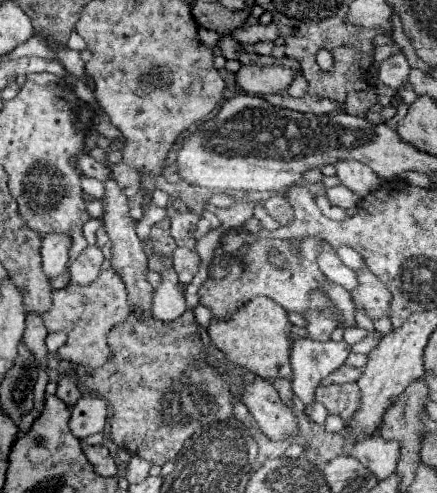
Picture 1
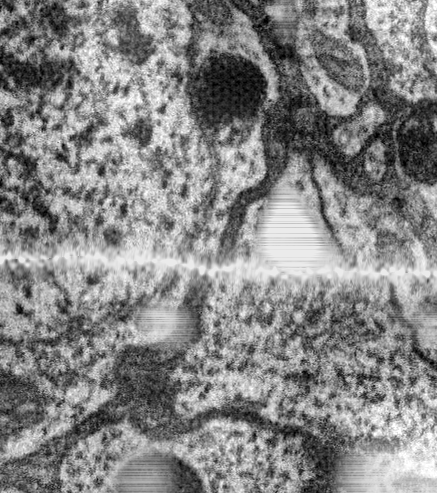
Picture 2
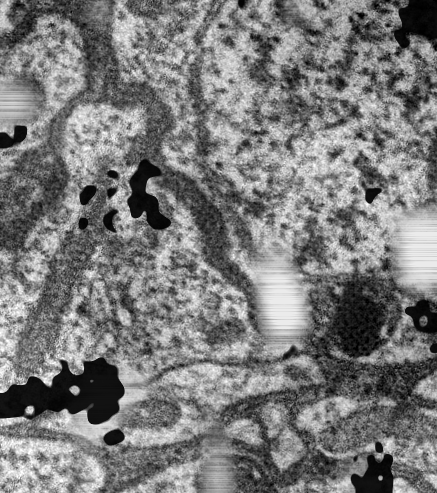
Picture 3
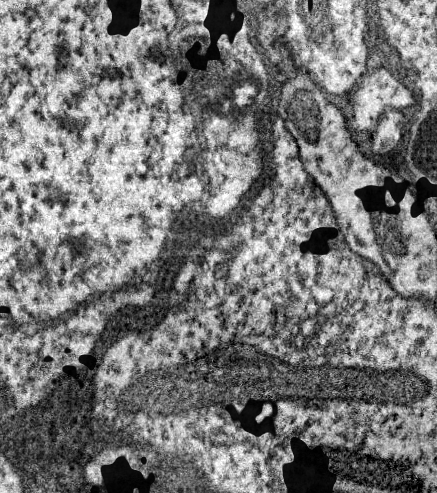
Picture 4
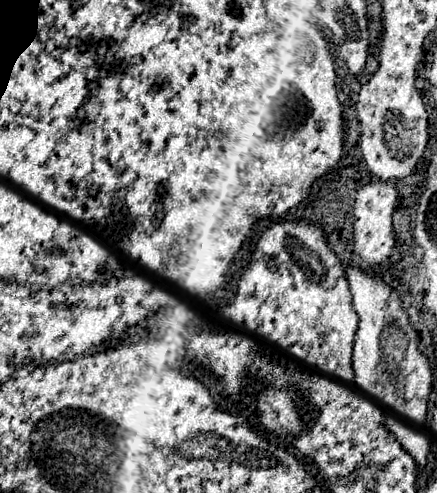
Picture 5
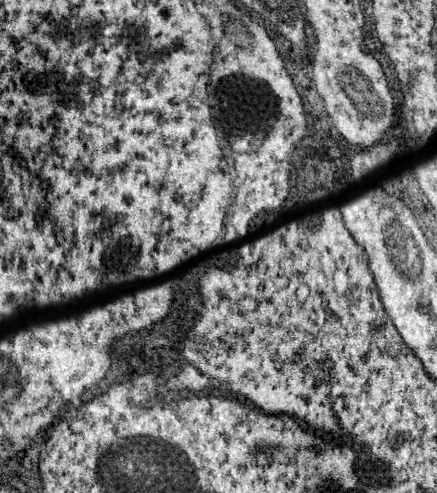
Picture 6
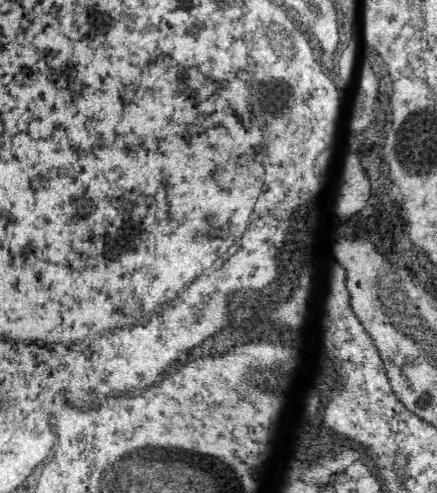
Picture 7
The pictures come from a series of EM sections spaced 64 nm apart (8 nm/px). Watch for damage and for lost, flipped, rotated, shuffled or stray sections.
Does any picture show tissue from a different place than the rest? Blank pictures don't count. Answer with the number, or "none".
1

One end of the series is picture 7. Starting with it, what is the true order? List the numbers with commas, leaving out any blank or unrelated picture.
7, 5, 6, 2, 3, 4

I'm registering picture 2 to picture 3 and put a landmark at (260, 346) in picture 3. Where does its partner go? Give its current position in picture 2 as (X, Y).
(289, 171)

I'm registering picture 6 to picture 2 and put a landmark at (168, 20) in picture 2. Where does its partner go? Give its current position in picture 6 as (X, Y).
(180, 32)

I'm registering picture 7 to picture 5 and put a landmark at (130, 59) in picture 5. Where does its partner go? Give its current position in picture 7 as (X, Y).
(96, 77)

